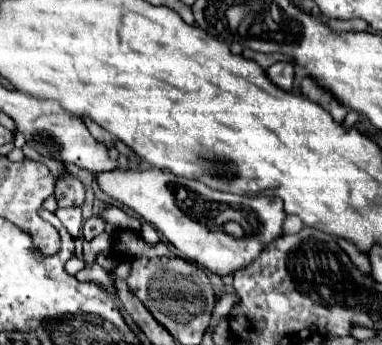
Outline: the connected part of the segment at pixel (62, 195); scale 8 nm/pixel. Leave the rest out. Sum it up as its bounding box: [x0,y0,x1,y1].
[54,175,84,207]

